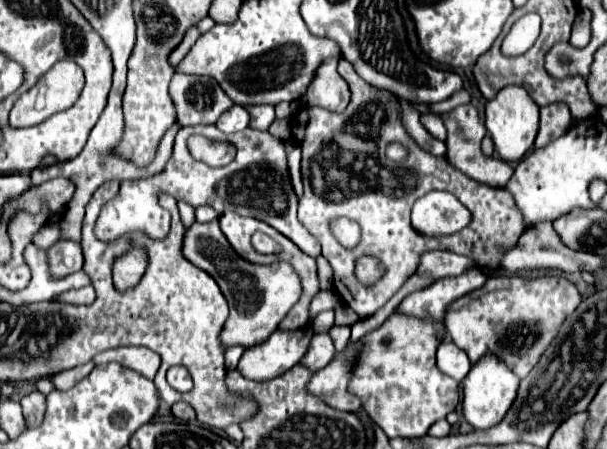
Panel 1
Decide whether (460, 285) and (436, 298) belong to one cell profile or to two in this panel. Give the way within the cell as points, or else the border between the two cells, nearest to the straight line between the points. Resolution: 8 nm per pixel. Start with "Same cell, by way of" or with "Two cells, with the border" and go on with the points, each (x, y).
Same cell, by way of (451, 294), (435, 296)

